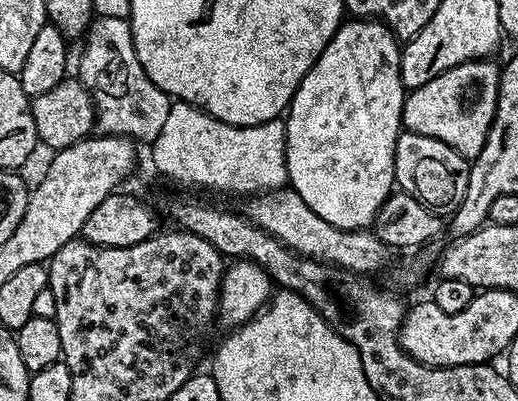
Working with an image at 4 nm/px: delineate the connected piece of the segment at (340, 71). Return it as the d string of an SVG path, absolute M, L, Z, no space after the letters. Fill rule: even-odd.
M377 18L347 19L339 24L336 34L328 42L328 46L324 46L320 58L311 66L308 74L304 74L300 86L290 99L290 107L284 116L286 125L286 178L292 191L300 194L300 198L304 198L304 202L308 206L312 206L312 210L316 210L316 214L320 214L320 218L324 218L324 222L332 222L332 226L350 231L369 229L377 218L379 210L384 206L386 199L390 197L391 192L395 191L394 151L399 135L404 128L402 107L404 107L408 95L408 90L402 85L401 61L402 48L399 41L381 20Z

